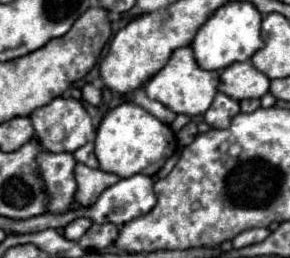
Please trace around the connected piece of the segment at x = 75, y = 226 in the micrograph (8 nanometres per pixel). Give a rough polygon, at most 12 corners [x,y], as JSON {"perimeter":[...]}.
{"perimeter":[[75,219],[65,227],[63,235],[71,241],[89,229],[91,219]]}

